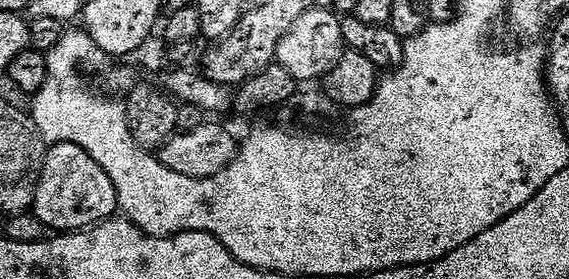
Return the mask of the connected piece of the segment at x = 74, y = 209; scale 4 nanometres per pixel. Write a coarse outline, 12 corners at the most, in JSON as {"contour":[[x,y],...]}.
{"contour":[[47,150],[33,214],[58,233],[119,210],[114,183],[87,151]]}

